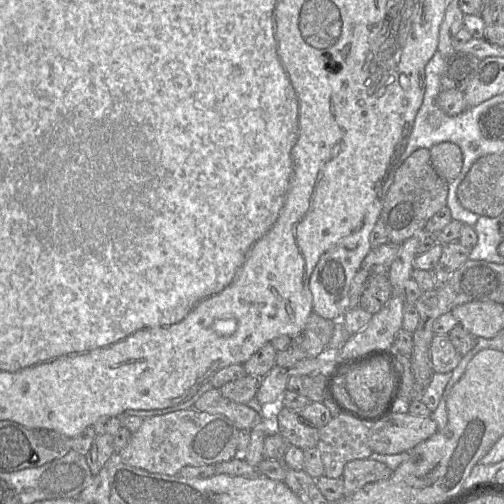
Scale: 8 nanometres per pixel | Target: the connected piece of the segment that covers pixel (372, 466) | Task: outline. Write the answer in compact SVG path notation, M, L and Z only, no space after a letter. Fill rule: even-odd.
M371 459L350 461L342 474L344 496L355 493L368 483L387 479L392 473L385 464Z

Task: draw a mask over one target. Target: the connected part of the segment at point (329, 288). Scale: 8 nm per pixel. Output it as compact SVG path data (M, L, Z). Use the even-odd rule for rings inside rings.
M376 198L368 207L361 225L350 235L340 239L323 253L310 276L313 312L323 318L339 321L349 309L351 282L361 268L361 263L372 249L370 234L380 218L383 200Z

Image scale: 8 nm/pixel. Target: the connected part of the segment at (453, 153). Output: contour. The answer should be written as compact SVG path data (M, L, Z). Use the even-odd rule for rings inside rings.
M441 142L432 146L429 151L431 163L441 178L449 182L459 175L463 164L463 156L457 144Z

